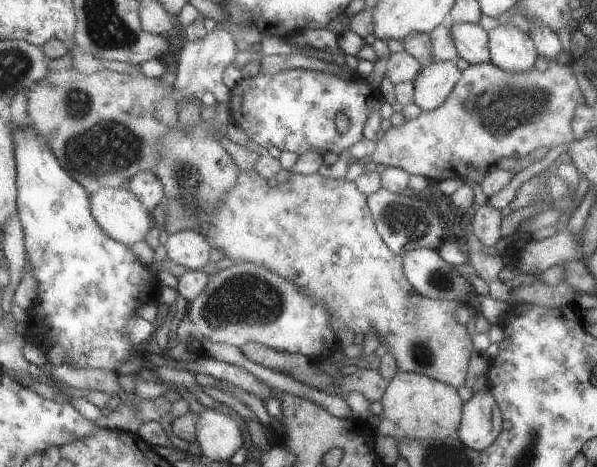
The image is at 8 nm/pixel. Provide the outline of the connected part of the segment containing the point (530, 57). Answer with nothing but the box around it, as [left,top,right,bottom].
[486,25,537,73]

